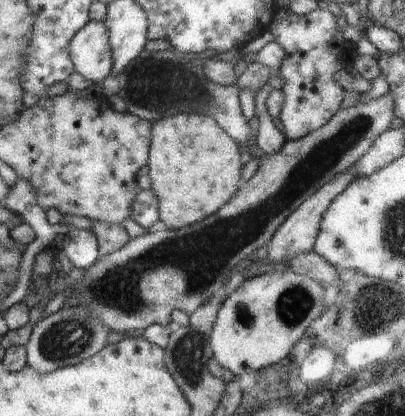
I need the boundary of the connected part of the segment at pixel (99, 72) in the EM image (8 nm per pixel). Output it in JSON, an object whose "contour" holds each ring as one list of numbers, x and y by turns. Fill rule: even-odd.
{"contour":[[88,21,73,36,69,51,75,71,93,84,101,83,113,72,113,52,103,21]]}

